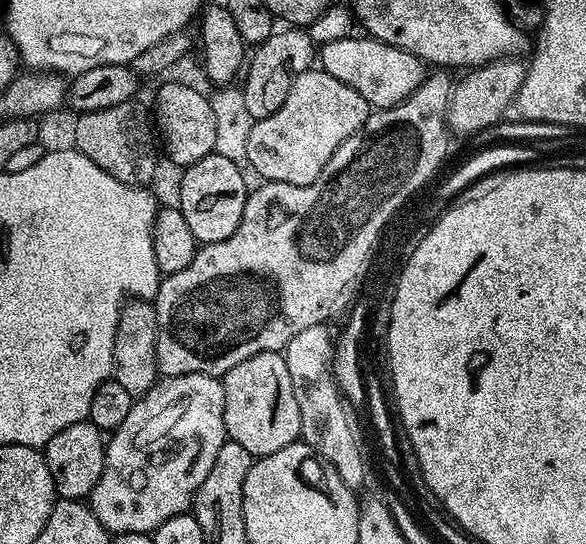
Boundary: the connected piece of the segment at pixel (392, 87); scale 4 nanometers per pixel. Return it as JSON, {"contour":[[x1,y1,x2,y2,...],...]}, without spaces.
{"contour":[[349,35,342,39,325,41,318,49,318,65,334,79,346,83,346,87,354,87,362,99,373,110,389,109,402,103,414,91,418,91,426,76,425,62,413,53,402,51,398,47,390,47,386,43,367,35]]}

